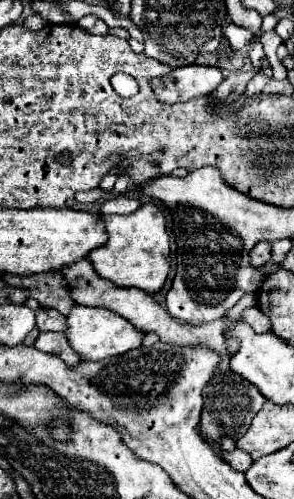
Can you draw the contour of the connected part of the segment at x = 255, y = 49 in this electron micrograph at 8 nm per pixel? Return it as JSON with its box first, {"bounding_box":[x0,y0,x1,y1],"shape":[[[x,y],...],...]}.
{"bounding_box":[249,38,266,70],"shape":[[[257,38],[256,40],[253,39],[249,44],[249,58],[256,70],[259,70],[266,60],[265,52],[262,49],[259,39]]]}

